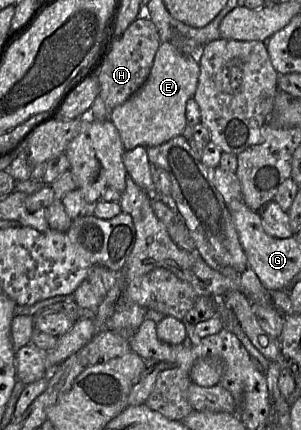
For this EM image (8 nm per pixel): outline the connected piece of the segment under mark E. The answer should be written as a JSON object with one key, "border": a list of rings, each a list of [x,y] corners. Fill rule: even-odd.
{"border":[[[171,41],[160,43],[145,83],[109,115],[125,150],[160,145],[182,135],[187,123],[186,103],[195,94],[199,73],[199,65],[192,56],[181,52]]]}

